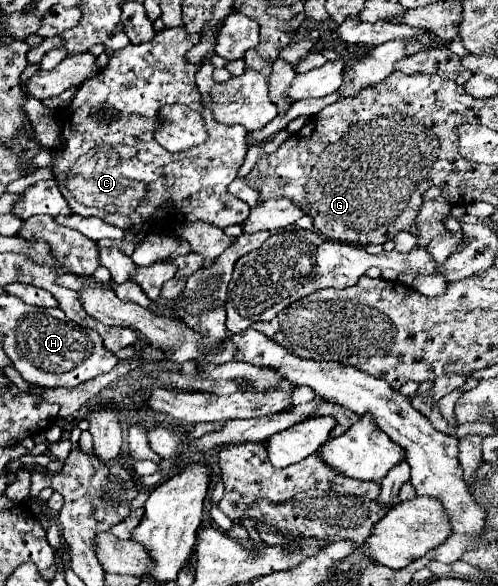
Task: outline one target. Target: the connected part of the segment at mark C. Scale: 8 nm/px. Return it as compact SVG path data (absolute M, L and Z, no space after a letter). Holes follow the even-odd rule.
M178 26L178 28L166 28L158 32L146 44L138 44L138 46L128 44L126 48L110 56L110 62L100 72L100 76L80 84L72 102L64 110L60 110L58 116L60 116L62 138L64 138L62 148L58 148L58 152L46 152L46 148L40 146L40 152L28 160L28 168L36 170L36 168L50 166L54 172L54 180L58 182L60 192L64 194L72 212L80 216L90 216L92 212L110 225L123 230L138 226L142 228L142 232L150 232L152 225L163 222L166 216L178 216L182 224L194 224L202 220L216 228L226 228L230 224L240 224L246 220L250 206L238 200L234 194L230 194L228 184L238 176L238 170L250 148L248 144L250 132L244 126L226 126L216 122L212 110L202 106L202 96L194 82L194 76L200 70L200 66L190 64L186 60L186 52L192 46L196 46L198 40L200 34L190 34L186 32L184 26ZM172 102L186 104L191 109L202 112L210 134L208 142L182 154L172 154L168 150L162 150L162 146L152 136L156 124L156 112L164 104L172 104Z

